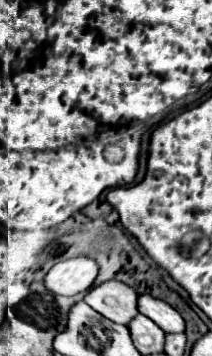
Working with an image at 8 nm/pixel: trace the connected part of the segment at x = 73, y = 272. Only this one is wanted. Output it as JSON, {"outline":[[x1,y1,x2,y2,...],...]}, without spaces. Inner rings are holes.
{"outline":[[72,257,56,263,44,277,46,289,58,295,86,293,98,275,98,265,90,257]]}

